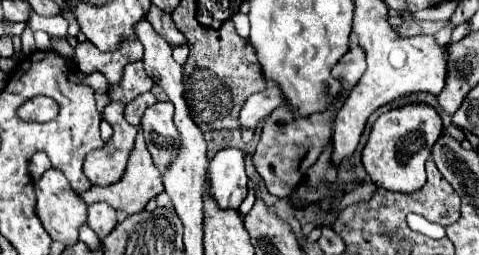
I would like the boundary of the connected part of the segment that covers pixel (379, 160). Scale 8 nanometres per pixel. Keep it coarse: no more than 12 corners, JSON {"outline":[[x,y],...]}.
{"outline":[[412,104],[374,122],[362,164],[378,188],[414,194],[442,120]]}

